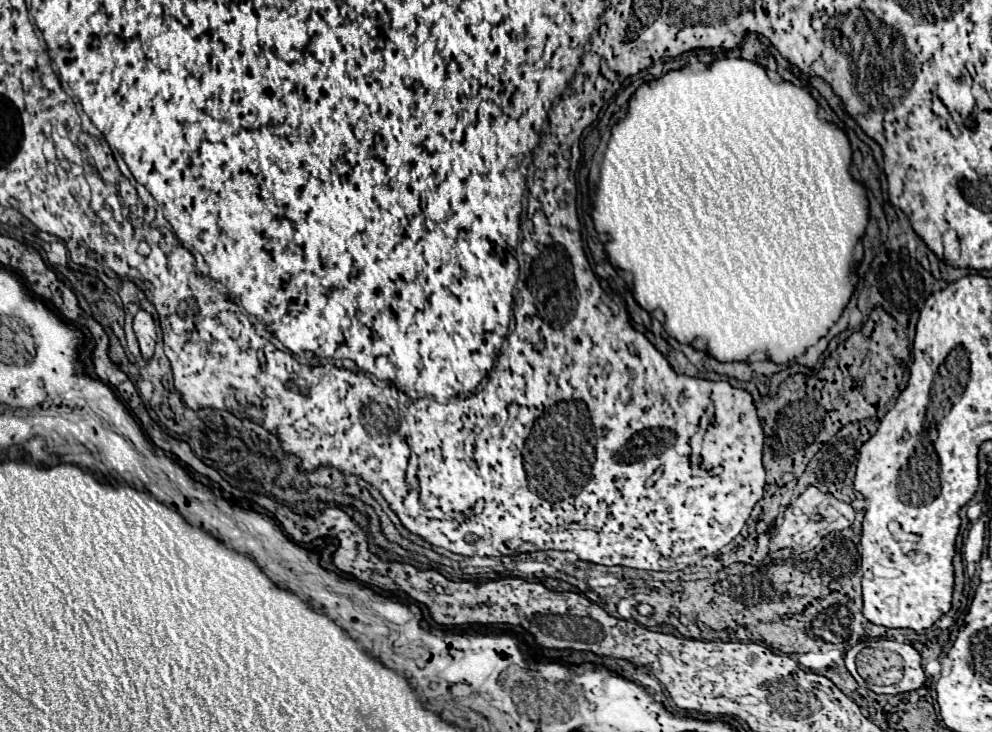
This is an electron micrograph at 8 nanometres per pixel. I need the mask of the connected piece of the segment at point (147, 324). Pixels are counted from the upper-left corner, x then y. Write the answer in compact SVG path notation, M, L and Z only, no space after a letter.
M138 310L138 314L134 316L134 334L140 344L140 354L144 362L148 362L154 354L154 344L156 344L156 326L148 312Z

